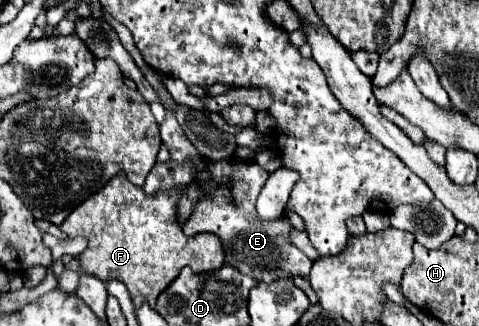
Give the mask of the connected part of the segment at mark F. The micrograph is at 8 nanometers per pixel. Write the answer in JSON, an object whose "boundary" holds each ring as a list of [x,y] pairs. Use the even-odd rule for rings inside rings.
{"boundary":[[[117,173],[101,191],[73,209],[61,223],[61,229],[69,237],[83,235],[89,239],[89,247],[79,255],[83,271],[101,281],[123,281],[135,307],[139,307],[145,297],[157,299],[159,293],[177,279],[185,265],[195,273],[207,273],[221,269],[225,263],[221,241],[217,241],[213,233],[199,233],[197,237],[185,237],[185,233],[181,233],[177,205],[185,191],[187,185],[181,185],[177,189],[145,195],[145,191],[133,185],[125,173]]]}

